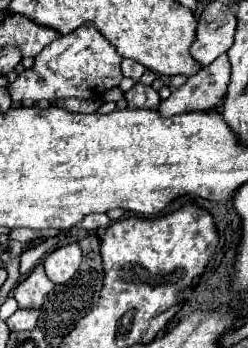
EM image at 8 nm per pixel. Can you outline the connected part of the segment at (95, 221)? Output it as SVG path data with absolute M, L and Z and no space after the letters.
M88 214L88 216L80 222L80 226L82 226L84 230L88 230L88 232L98 230L98 228L106 228L108 224L110 224L110 220L108 220L106 214Z

